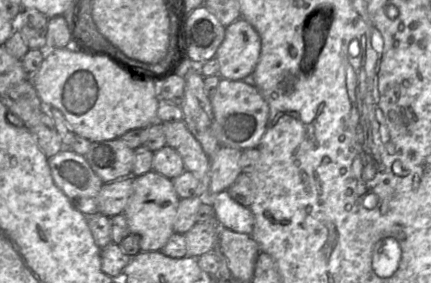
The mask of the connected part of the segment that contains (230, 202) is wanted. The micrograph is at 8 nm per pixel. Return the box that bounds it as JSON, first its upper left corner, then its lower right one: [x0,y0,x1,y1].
[204,190,253,234]

